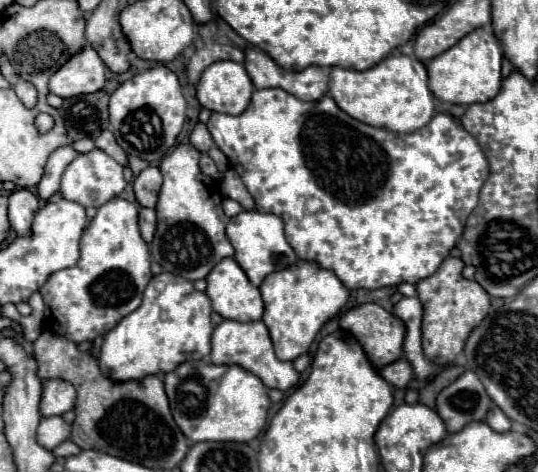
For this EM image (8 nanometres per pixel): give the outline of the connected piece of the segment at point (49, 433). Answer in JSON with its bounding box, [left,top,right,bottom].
[37,416,71,450]

